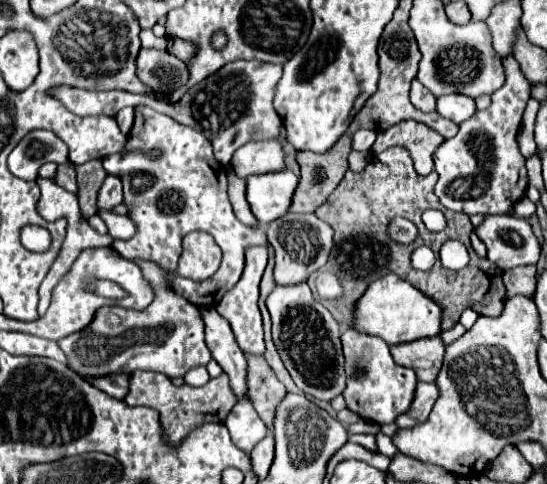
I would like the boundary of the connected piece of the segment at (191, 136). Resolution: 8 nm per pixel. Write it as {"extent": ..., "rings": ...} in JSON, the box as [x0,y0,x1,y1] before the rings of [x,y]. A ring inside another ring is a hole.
{"extent":[104,106,268,308],"rings":[[[136,106],[134,126],[128,134],[124,152],[118,152],[118,154],[104,158],[104,170],[122,180],[124,204],[128,206],[128,216],[136,224],[136,234],[132,238],[114,240],[114,244],[112,244],[112,248],[118,254],[122,254],[124,258],[128,258],[128,260],[132,260],[132,258],[152,260],[158,266],[162,266],[164,270],[174,272],[178,266],[180,252],[182,252],[182,246],[180,246],[182,238],[192,230],[204,230],[204,232],[212,234],[212,238],[222,248],[222,264],[212,278],[202,280],[202,282],[194,282],[190,278],[176,278],[174,280],[174,290],[180,292],[194,306],[200,306],[200,308],[216,306],[220,296],[238,284],[242,270],[244,270],[244,252],[250,246],[268,246],[266,234],[262,228],[246,226],[234,216],[232,204],[230,204],[228,194],[226,194],[226,168],[214,158],[212,144],[208,144],[208,138],[204,138],[202,132],[196,132],[194,128],[188,128],[184,124],[176,124],[176,120],[172,120],[170,116],[164,116],[164,114],[160,114],[148,106]],[[148,150],[158,150],[160,156],[150,158]]]}

